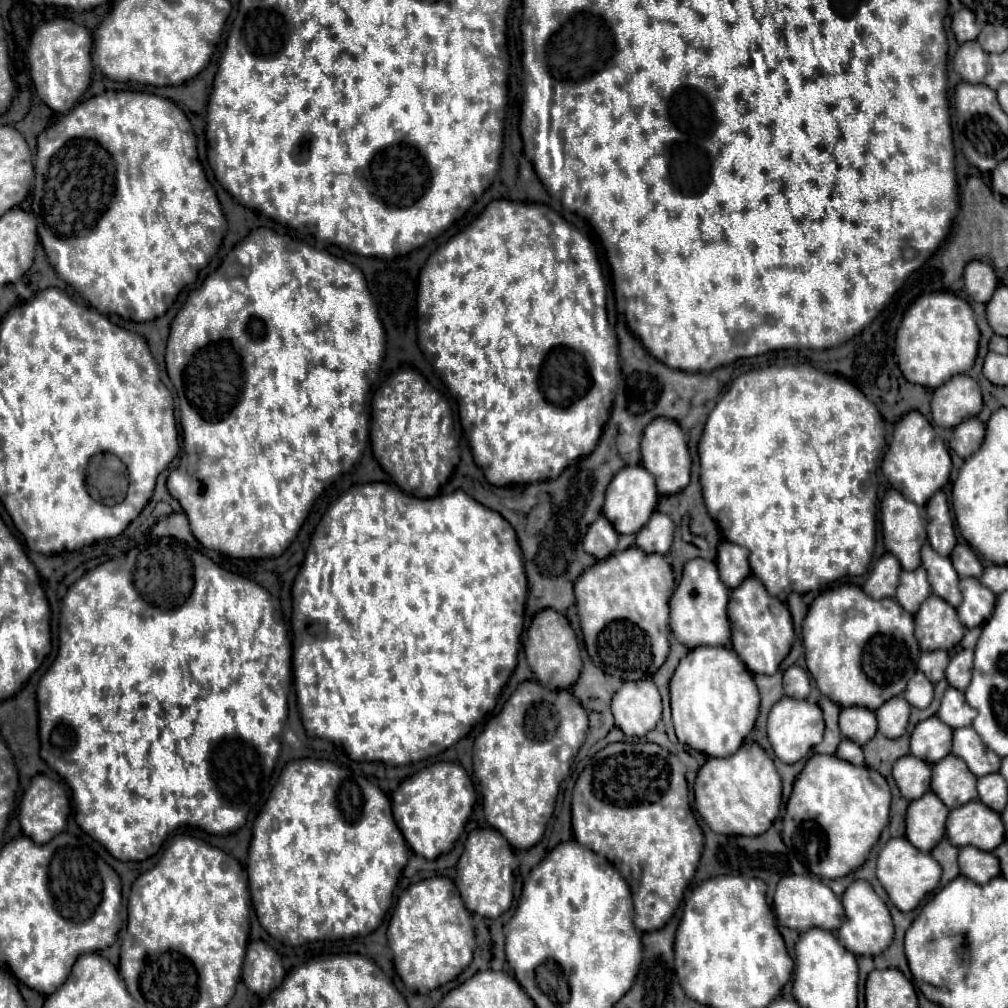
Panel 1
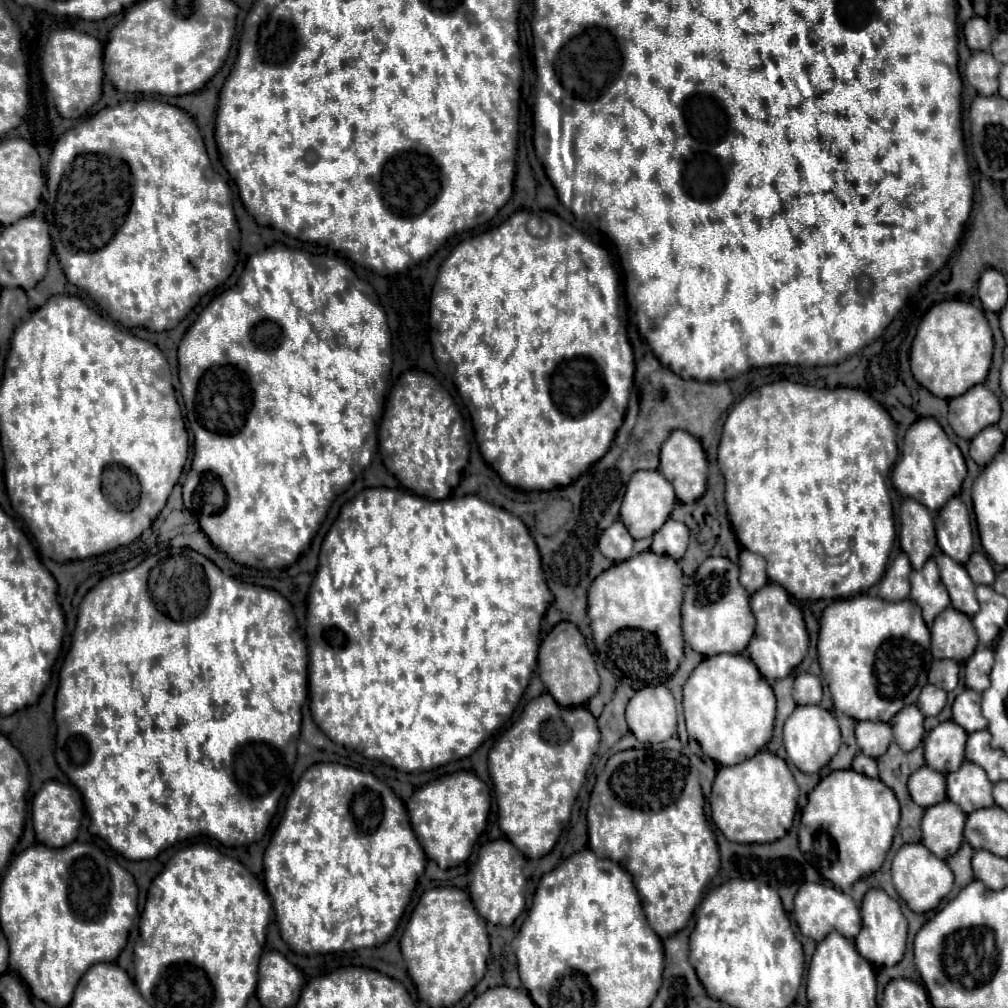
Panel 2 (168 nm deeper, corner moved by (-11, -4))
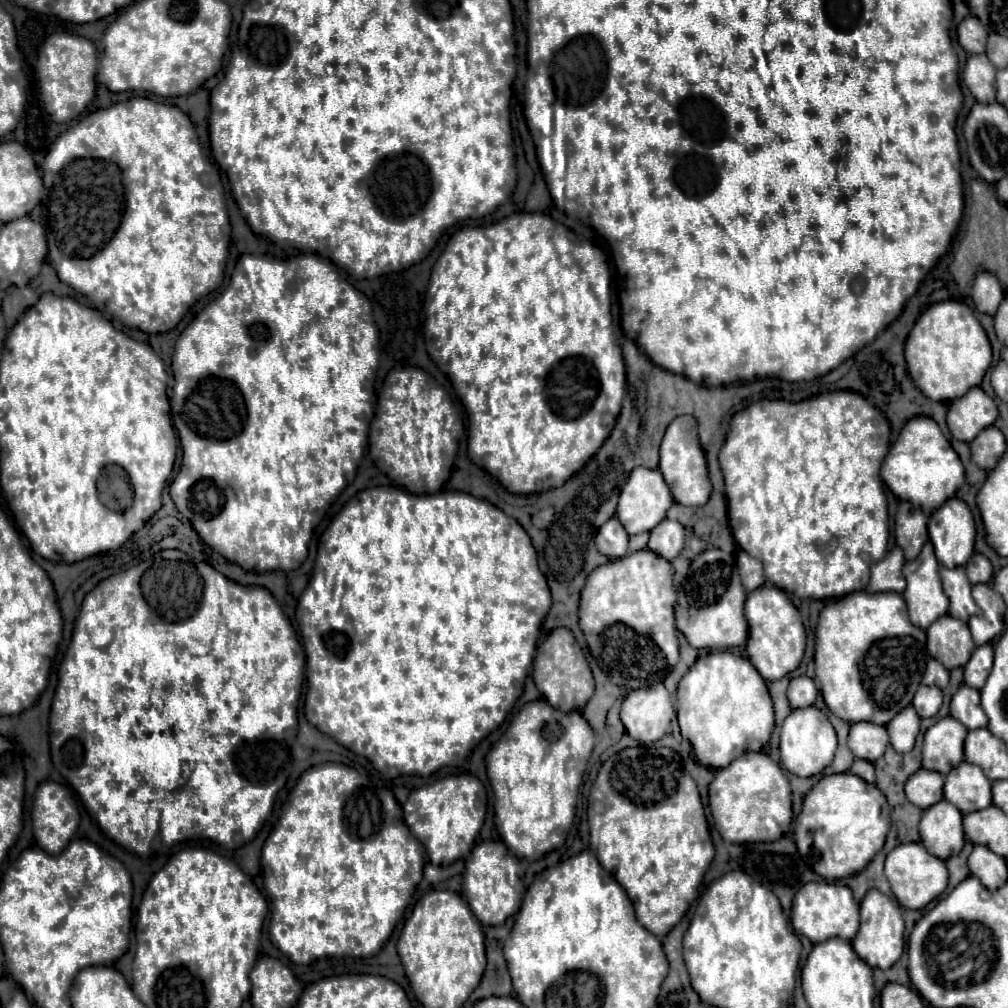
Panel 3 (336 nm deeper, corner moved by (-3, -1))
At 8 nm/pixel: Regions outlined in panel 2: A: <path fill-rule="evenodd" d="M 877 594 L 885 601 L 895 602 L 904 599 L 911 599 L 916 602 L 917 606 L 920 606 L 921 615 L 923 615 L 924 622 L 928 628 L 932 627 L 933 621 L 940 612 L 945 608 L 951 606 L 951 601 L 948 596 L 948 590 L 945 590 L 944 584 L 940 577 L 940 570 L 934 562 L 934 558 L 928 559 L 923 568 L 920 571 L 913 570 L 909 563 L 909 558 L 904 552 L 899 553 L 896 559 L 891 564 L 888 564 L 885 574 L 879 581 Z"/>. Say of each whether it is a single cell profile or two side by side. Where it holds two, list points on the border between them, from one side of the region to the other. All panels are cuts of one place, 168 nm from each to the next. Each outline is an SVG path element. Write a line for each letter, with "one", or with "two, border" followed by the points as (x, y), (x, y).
A: two, border (912, 569), (908, 578), (910, 583), (909, 597)

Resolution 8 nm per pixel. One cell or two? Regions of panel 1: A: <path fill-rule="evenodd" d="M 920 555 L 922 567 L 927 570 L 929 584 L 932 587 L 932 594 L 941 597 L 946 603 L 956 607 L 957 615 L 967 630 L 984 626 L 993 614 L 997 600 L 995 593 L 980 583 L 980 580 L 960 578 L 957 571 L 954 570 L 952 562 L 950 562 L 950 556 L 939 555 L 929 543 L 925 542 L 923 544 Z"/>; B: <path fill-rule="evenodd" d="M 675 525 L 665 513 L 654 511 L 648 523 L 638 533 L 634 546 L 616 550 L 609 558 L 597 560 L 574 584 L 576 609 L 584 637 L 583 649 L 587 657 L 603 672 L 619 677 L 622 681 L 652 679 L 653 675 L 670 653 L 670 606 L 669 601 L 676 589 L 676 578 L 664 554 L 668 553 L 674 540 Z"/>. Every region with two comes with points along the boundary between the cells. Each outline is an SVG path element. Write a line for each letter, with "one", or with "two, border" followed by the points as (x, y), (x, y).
A: two, border (960, 578), (961, 602), (956, 608)
B: two, border (634, 546), (639, 546), (648, 553), (663, 554)

